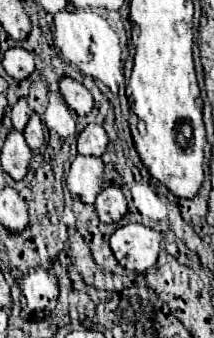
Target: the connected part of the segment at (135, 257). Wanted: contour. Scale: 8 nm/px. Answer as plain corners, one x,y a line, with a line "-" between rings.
125,224
111,234
109,244
121,266
145,272
157,262
161,236
143,224

